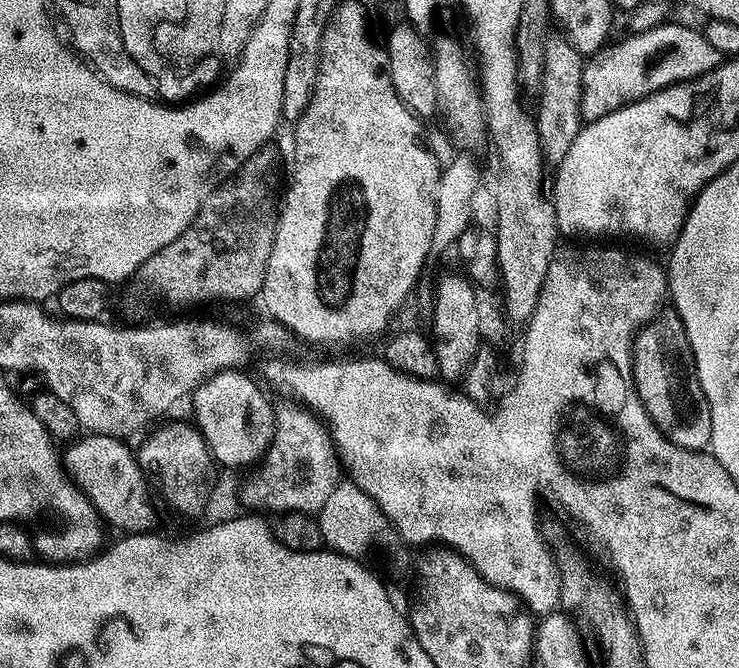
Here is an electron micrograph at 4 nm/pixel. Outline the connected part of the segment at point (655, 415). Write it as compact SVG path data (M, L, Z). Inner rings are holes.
M661 307L635 333L630 349L630 379L636 383L638 398L660 433L692 452L707 449L712 442L710 406L706 402L706 394L702 394L702 382L698 382L694 354L690 350L690 338L686 338L686 326L682 326L682 318L675 308Z

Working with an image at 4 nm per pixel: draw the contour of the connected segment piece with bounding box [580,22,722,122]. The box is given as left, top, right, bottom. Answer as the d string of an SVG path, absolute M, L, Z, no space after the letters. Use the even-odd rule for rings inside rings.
M665 22L645 32L632 32L625 40L612 43L605 43L587 57L581 78L581 121L602 118L651 92L683 80L693 80L722 63L720 52L706 42L703 31L688 24Z

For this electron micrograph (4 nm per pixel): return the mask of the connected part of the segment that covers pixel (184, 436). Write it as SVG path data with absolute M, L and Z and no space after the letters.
M164 424L153 427L138 447L141 468L153 481L160 483L164 496L186 516L196 516L208 504L216 484L218 465L200 429L188 424Z

